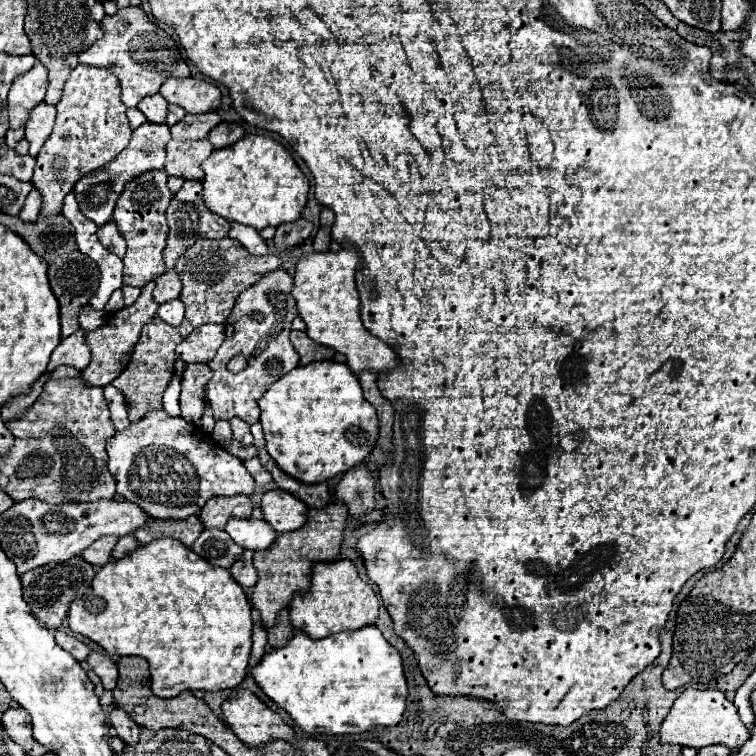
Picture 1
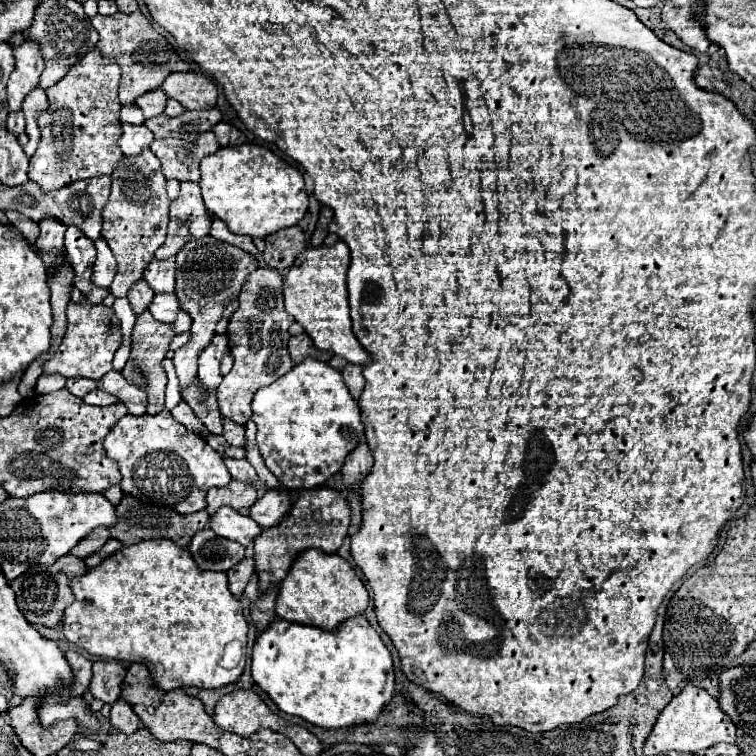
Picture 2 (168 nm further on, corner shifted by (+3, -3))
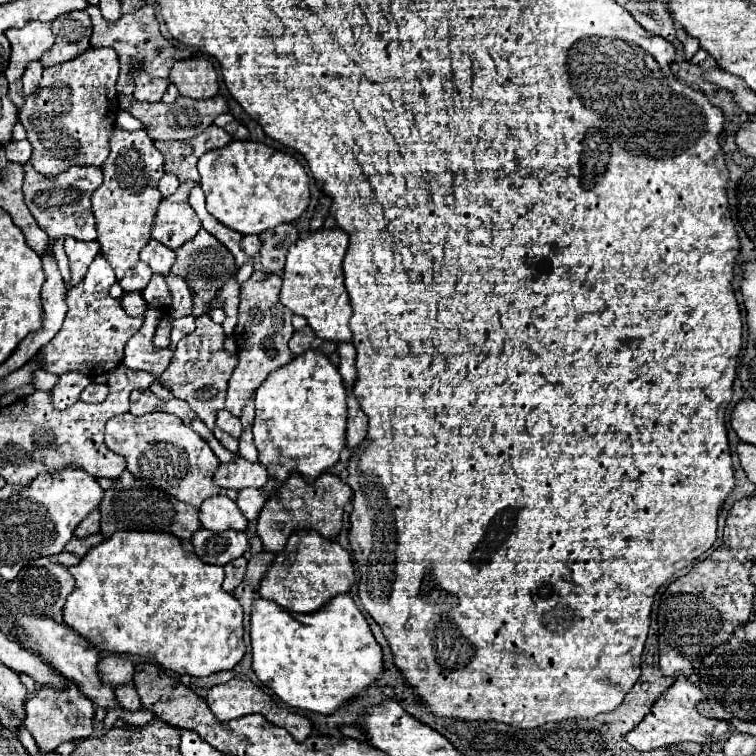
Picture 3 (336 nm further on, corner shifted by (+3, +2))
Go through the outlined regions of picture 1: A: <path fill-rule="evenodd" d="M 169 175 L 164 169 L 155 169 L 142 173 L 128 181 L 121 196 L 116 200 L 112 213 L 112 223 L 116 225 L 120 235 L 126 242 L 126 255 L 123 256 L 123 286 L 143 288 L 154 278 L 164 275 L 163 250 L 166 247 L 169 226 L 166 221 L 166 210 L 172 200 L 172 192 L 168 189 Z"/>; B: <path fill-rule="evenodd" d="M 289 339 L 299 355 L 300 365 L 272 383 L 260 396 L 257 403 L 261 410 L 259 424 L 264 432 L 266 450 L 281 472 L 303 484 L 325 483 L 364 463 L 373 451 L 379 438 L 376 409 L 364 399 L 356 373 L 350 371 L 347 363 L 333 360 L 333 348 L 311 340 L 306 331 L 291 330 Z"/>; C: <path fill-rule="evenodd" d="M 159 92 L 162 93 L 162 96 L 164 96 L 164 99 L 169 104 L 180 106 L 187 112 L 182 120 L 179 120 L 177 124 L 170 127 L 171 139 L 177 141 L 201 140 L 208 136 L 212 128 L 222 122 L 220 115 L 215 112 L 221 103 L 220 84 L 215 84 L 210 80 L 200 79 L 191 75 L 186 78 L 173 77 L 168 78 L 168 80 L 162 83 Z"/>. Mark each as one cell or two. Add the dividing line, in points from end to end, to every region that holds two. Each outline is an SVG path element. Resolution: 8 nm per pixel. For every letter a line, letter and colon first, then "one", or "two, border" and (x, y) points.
A: one
B: two, border (332, 359), (315, 360), (300, 365)
C: two, border (214, 111), (200, 113), (187, 113)

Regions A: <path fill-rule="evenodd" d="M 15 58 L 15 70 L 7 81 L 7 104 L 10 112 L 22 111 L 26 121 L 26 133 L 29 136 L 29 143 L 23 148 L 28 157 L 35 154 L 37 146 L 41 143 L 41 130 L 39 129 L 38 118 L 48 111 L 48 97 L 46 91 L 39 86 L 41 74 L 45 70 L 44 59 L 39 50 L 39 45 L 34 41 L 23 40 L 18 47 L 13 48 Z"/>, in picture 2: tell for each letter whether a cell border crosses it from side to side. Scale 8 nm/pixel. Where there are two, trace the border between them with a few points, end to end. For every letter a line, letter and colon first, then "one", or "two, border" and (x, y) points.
A: two, border (38, 86), (22, 101), (22, 110)

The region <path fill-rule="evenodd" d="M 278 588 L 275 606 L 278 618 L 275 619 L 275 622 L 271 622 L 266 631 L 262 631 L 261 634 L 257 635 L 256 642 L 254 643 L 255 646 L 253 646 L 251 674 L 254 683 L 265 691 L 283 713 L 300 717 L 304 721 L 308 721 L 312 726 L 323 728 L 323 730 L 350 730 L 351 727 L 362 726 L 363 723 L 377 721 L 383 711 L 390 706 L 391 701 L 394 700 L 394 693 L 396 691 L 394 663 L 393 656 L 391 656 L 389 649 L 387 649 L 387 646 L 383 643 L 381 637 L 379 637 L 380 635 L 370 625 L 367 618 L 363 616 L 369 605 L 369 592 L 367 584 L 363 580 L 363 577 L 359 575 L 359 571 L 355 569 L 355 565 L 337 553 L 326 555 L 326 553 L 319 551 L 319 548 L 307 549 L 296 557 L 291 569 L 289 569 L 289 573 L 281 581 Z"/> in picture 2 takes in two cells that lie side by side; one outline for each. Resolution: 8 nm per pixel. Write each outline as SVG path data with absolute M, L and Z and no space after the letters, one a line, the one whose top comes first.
M319 548L302 551L278 586L275 612L290 623L335 630L343 621L364 615L369 605L368 587L351 561L337 553L326 555Z
M357 615L356 617L351 617L348 621L343 621L343 624L339 624L332 631L323 631L323 629L311 625L290 623L290 621L276 618L275 622L271 622L271 625L266 631L262 631L256 637L257 639L252 651L252 678L254 679L254 683L265 691L283 713L300 717L304 721L308 721L312 726L323 728L323 730L350 730L351 727L362 726L363 723L373 723L390 706L391 701L394 700L394 693L396 691L393 656L391 656L389 649L387 649L387 646L379 636L363 615Z

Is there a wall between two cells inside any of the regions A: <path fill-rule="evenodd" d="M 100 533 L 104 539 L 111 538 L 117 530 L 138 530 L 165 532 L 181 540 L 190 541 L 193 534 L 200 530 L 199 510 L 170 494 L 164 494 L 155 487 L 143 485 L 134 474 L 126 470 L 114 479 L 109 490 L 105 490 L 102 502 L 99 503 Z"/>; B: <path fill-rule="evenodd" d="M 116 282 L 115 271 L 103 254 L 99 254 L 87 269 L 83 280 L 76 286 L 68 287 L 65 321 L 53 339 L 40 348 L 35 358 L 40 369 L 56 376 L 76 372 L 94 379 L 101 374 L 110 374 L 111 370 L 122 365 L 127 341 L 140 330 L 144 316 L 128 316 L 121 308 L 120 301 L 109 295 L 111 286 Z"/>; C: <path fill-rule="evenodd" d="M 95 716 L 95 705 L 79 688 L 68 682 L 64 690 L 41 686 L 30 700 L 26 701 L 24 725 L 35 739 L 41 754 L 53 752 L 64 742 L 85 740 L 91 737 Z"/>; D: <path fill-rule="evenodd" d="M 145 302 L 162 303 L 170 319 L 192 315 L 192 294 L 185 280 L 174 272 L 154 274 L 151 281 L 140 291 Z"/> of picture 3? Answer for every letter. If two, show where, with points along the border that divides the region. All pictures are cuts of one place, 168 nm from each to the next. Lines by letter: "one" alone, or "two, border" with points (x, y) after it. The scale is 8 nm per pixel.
A: one
B: one
C: one
D: two, border (164, 275), (170, 294), (170, 304), (167, 308)

